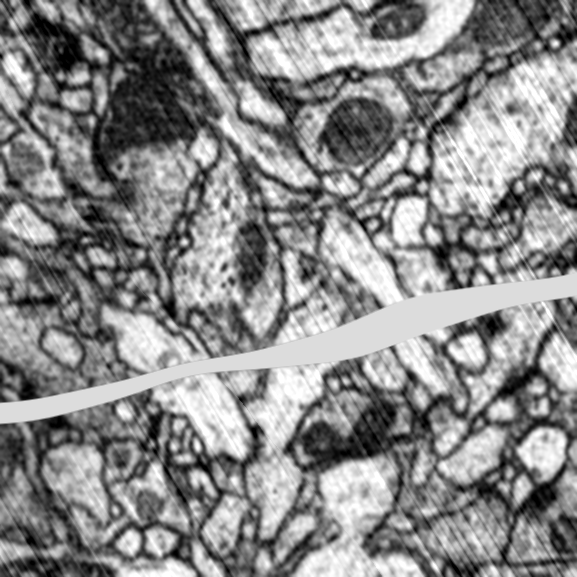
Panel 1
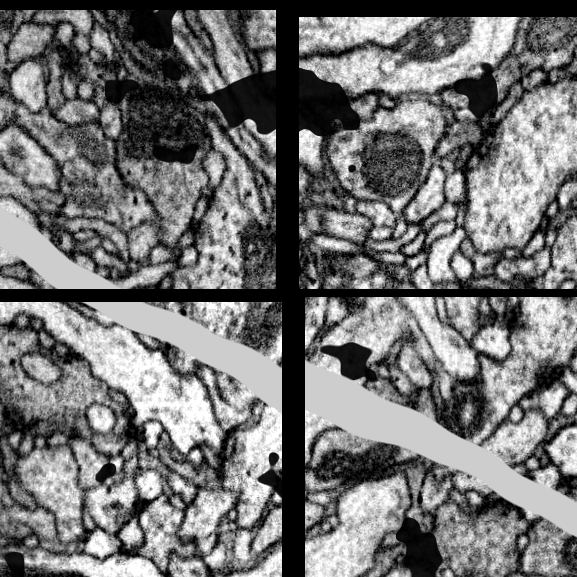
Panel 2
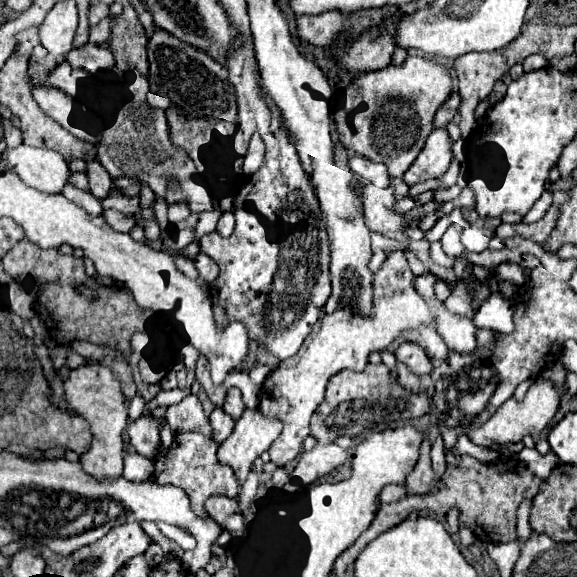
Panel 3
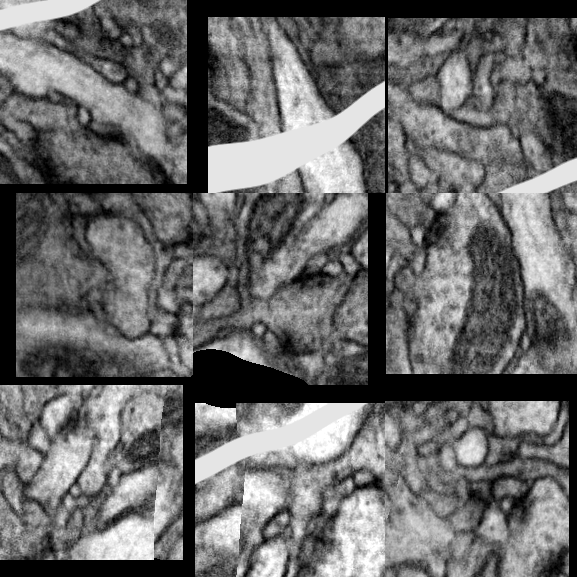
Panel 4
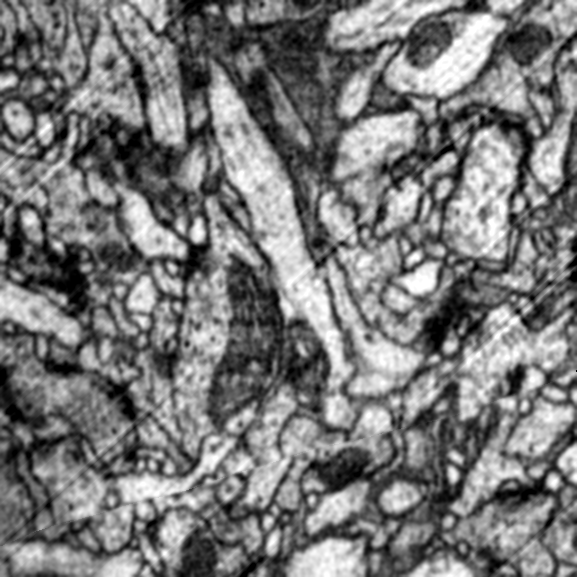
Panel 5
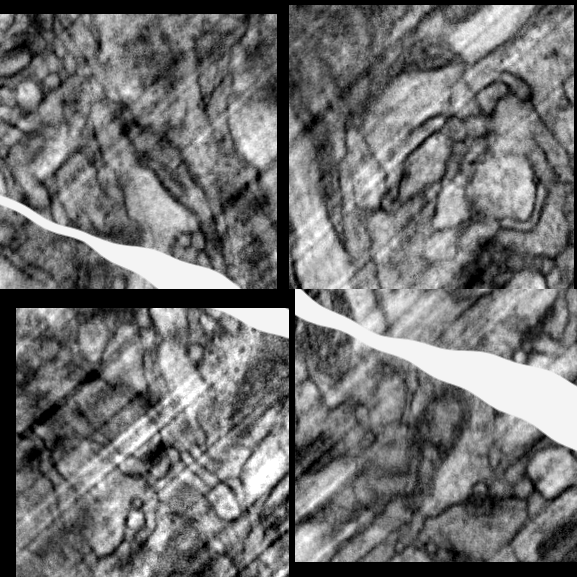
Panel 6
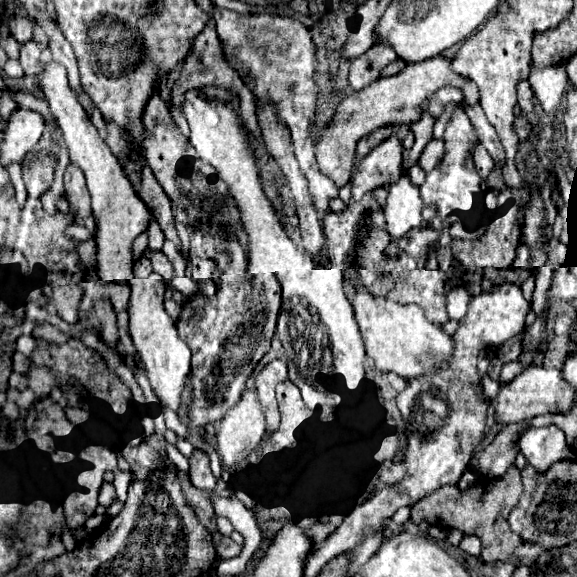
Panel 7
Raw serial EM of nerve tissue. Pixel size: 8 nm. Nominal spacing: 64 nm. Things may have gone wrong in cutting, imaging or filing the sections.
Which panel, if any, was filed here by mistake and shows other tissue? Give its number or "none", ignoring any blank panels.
none

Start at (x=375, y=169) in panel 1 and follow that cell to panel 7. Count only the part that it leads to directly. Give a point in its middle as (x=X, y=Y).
(x=384, y=166)

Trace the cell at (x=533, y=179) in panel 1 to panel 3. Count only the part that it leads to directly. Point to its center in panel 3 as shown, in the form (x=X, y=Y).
(x=576, y=151)

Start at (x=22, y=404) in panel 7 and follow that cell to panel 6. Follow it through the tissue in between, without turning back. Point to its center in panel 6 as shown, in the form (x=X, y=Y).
(x=39, y=429)

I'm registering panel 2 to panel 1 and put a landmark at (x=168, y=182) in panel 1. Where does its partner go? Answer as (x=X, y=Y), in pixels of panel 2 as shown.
(x=177, y=193)

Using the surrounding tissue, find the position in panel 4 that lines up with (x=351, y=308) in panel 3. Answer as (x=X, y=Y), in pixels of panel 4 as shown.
(x=547, y=341)

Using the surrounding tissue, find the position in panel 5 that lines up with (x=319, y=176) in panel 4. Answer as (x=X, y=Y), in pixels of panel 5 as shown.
(x=243, y=169)

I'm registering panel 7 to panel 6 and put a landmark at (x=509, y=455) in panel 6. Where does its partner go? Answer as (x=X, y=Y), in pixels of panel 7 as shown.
(x=501, y=434)

